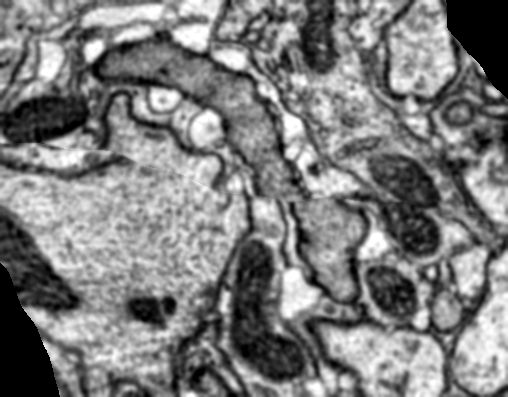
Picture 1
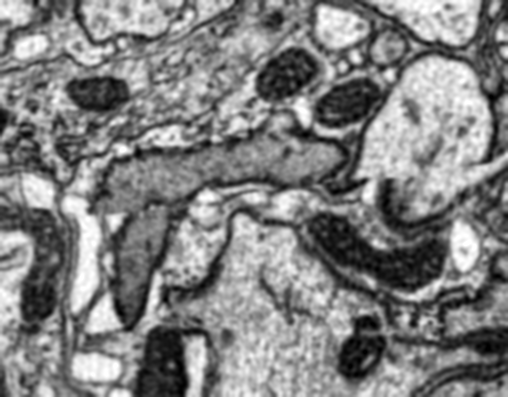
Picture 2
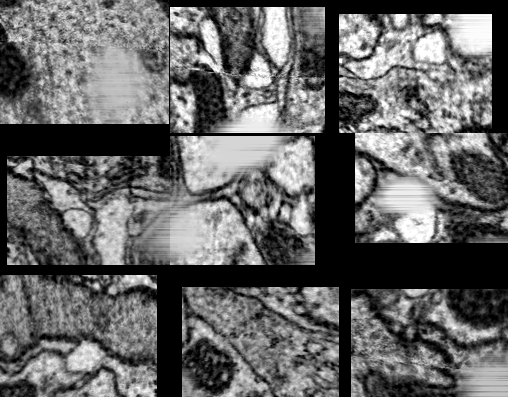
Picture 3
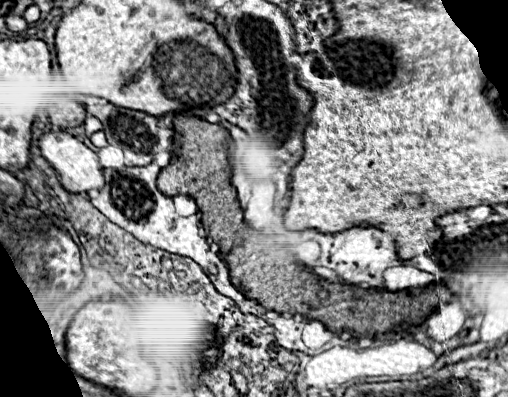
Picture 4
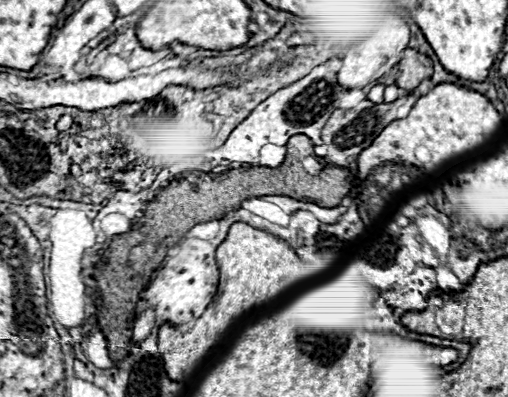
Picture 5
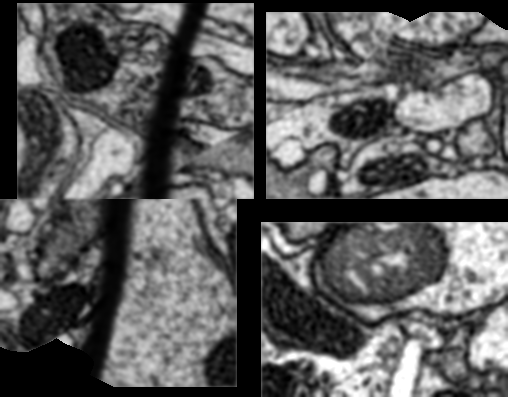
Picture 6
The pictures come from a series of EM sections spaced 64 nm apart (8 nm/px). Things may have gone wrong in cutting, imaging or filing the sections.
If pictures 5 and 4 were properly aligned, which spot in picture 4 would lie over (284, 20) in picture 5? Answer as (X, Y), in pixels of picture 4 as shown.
(89, 266)

